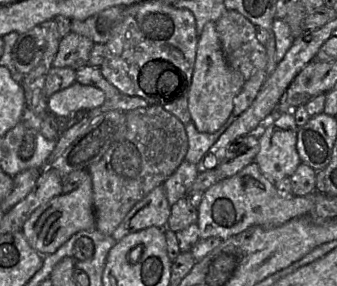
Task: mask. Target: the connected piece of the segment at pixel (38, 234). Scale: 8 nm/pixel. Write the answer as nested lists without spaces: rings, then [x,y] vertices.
[[[89,170],[87,171],[88,174],[76,190],[52,198],[50,201],[36,209],[24,223],[21,232],[30,246],[41,256],[54,254],[79,231],[96,230],[92,176],[89,173]]]

